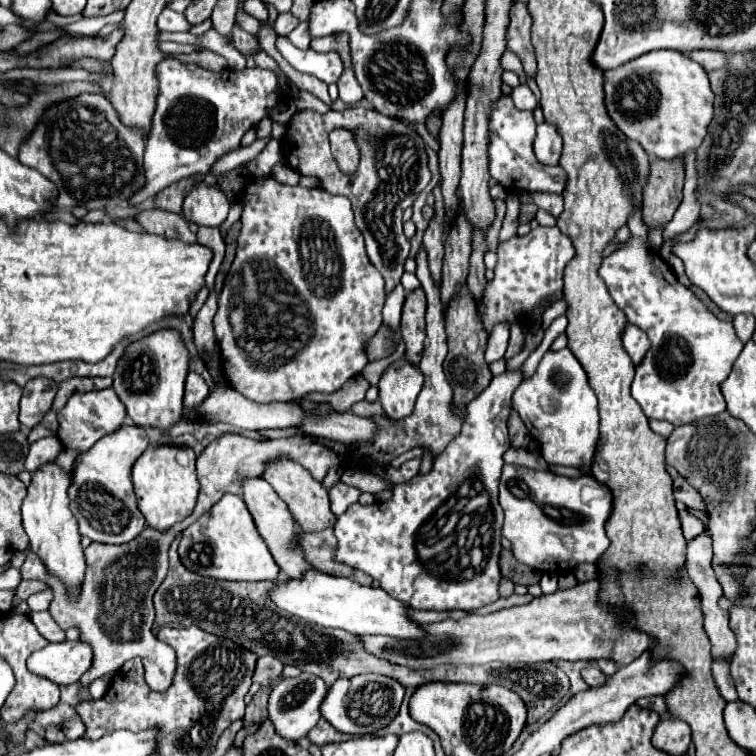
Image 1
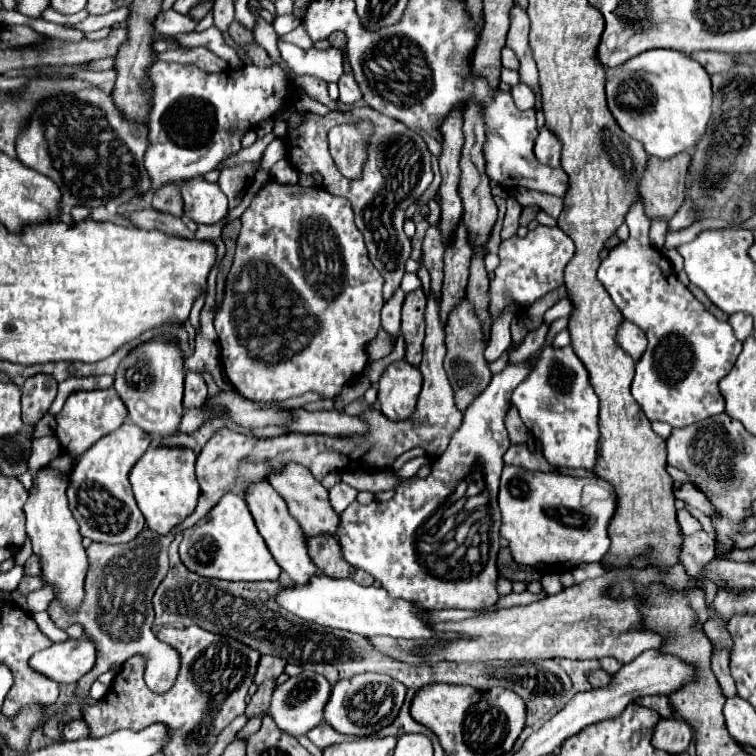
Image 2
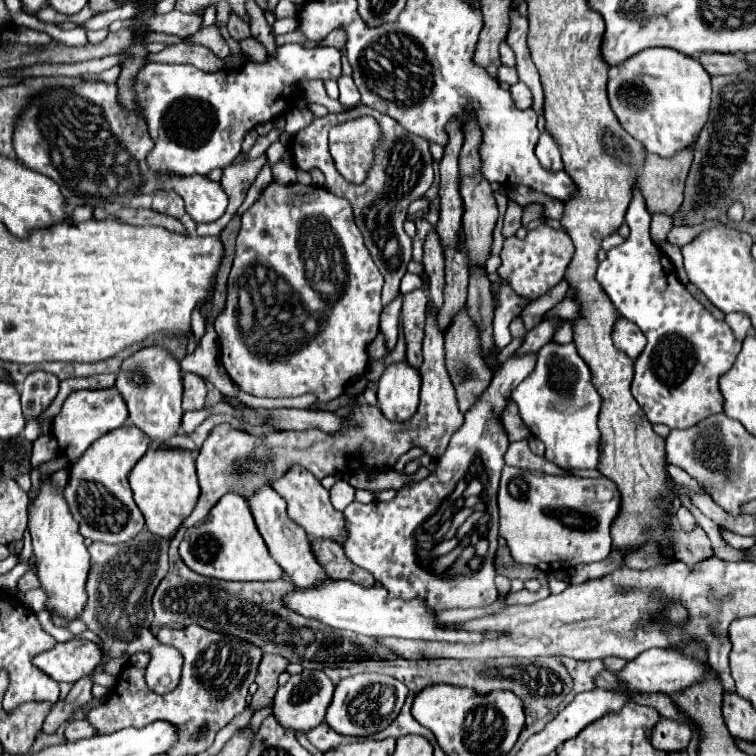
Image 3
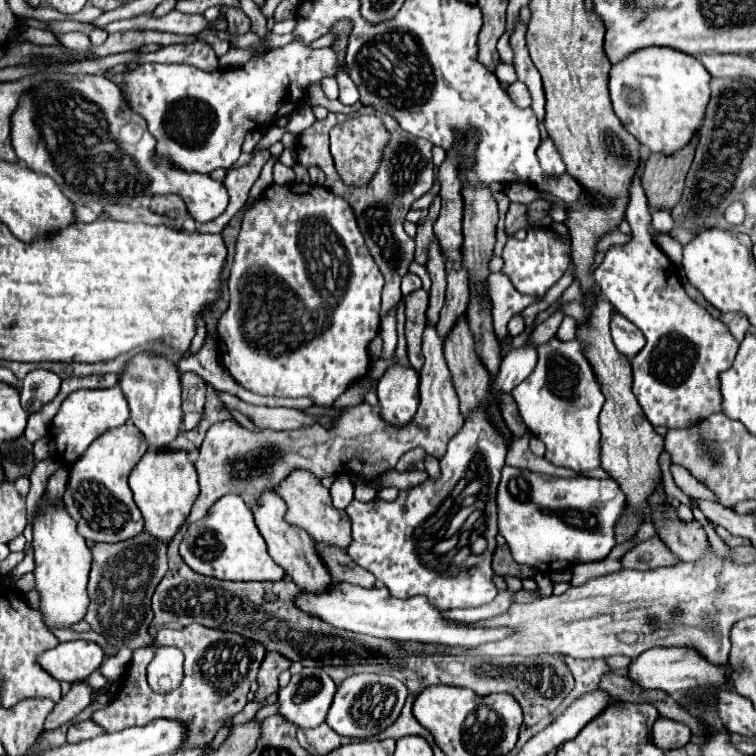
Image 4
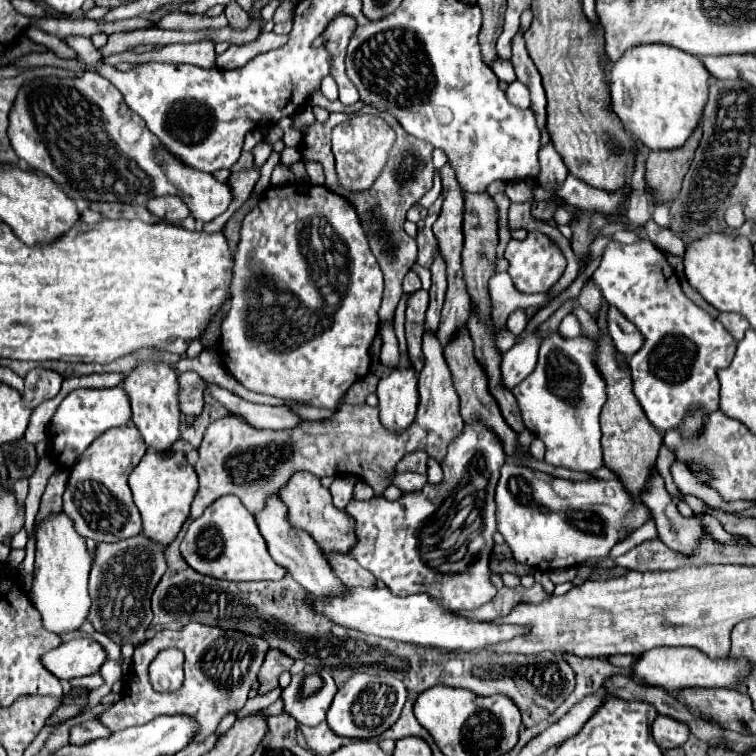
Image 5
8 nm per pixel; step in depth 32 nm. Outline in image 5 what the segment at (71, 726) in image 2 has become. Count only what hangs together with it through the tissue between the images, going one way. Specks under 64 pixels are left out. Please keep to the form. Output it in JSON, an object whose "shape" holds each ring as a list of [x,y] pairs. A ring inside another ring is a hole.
{"shape":[[[88,720],[88,722],[76,724],[70,728],[72,744],[84,744],[84,742],[90,742],[90,740],[102,738],[102,736],[110,736],[110,730],[106,726],[102,726],[98,720]]]}

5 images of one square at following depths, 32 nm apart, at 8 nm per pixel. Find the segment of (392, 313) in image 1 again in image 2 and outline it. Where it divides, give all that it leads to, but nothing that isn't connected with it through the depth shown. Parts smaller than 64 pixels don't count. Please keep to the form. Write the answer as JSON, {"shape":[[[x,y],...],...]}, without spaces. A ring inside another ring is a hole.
{"shape":[[[402,288],[396,290],[396,294],[392,294],[392,298],[384,304],[382,308],[382,328],[394,338],[400,330],[400,308],[402,308],[402,302],[404,302],[404,292]]]}

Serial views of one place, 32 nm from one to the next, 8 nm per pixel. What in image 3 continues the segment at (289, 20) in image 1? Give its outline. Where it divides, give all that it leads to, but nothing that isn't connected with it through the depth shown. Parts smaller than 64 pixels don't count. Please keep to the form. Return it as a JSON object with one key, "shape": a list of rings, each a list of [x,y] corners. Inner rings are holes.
{"shape":[[[287,17],[276,19],[272,27],[276,35],[281,35],[294,31],[298,25],[299,20],[297,17]]]}

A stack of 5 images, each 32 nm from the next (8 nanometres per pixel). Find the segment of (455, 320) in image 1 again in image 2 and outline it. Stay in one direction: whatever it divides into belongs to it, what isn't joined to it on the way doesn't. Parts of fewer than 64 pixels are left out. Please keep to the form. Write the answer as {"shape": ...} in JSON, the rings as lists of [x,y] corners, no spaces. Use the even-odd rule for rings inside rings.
{"shape":[[[466,298],[448,314],[446,348],[448,348],[448,354],[446,354],[446,360],[444,360],[444,370],[448,374],[448,380],[450,380],[452,388],[454,388],[456,406],[460,410],[466,410],[468,404],[472,402],[472,398],[476,398],[492,380],[492,372],[488,370],[488,362],[484,360],[486,340],[484,340],[482,322],[476,318],[474,306]]]}

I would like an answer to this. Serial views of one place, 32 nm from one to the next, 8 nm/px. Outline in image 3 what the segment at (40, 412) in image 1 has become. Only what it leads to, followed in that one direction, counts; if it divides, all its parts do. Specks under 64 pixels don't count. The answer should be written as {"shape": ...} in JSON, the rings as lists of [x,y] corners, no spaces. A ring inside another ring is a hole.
{"shape":[[[32,372],[22,384],[22,410],[24,418],[38,418],[58,394],[58,378],[48,372]]]}

